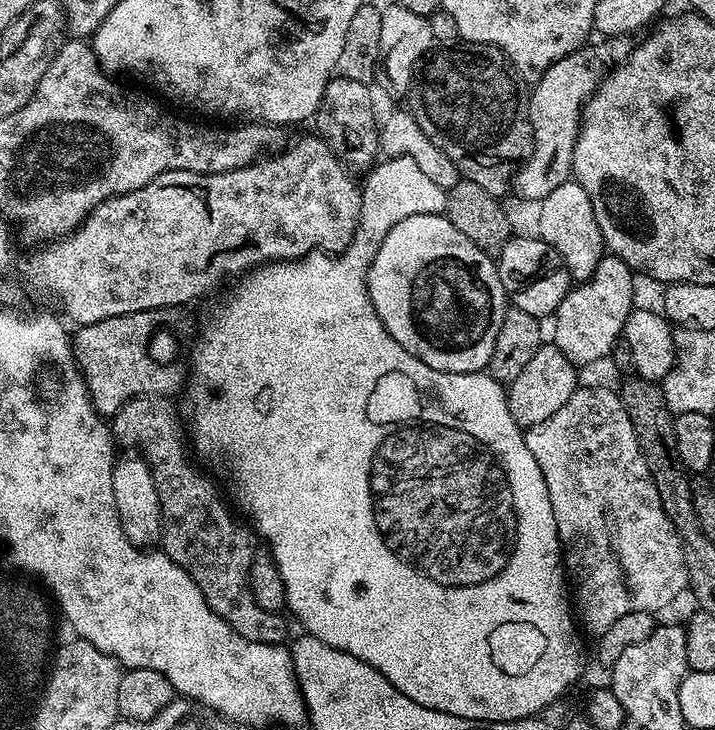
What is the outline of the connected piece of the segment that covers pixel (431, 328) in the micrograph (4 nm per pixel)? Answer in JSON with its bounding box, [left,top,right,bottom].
[368,214,506,372]

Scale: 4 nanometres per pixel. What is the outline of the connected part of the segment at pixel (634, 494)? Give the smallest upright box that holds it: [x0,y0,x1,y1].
[524,387,688,638]

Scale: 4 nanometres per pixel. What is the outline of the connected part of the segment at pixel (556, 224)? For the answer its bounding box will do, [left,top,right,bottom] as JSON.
[535,178,606,281]

